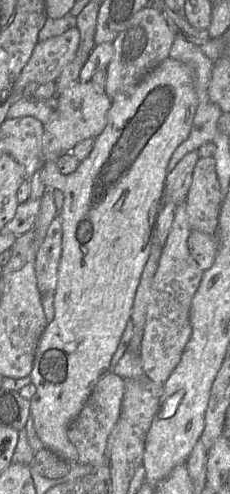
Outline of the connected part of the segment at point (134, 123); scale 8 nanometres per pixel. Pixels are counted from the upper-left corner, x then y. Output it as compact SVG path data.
M169 57L150 71L132 90L119 92L111 99L111 107L107 114L106 126L102 133L94 138L94 146L91 153L86 159L80 162L76 171L71 174L62 174L57 166L56 160L46 160L40 170L40 176L46 189L58 189L64 194L63 207L59 213L63 237L58 281L54 296L55 316L53 321L48 323L40 337L35 353L34 366L30 373L31 383L36 387L36 392L30 399L30 414L33 418L35 431L43 445L68 462L78 461L77 449L68 438L68 427L82 410L97 381L107 372L112 372L110 371L111 359L118 347L127 321L131 318L137 287L150 254L152 229L155 225L164 195L168 162L175 149L188 137L197 106L198 98L193 85L191 68Z

